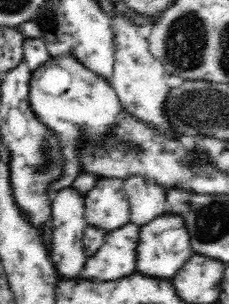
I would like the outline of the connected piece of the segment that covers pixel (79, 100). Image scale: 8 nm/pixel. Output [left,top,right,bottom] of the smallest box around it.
[28,56,123,202]

